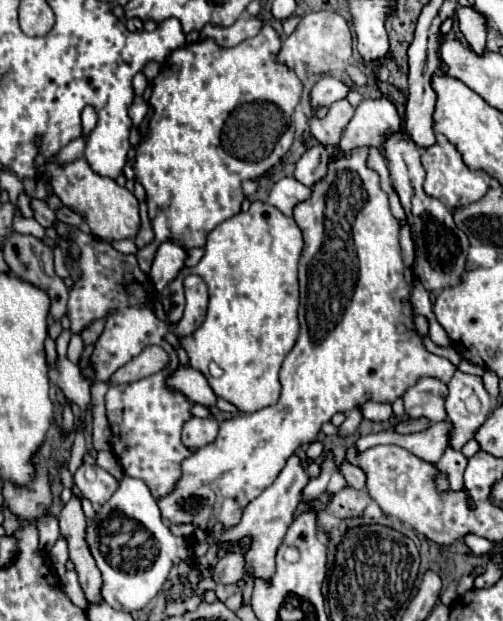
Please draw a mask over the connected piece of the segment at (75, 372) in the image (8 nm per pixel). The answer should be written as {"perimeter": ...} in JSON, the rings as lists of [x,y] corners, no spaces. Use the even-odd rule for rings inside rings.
{"perimeter":[[[64,329],[62,335],[56,339],[58,347],[58,385],[64,395],[74,401],[81,411],[86,411],[91,403],[91,389],[89,382],[83,377],[78,365],[66,359],[66,347],[70,343],[72,331]]]}

